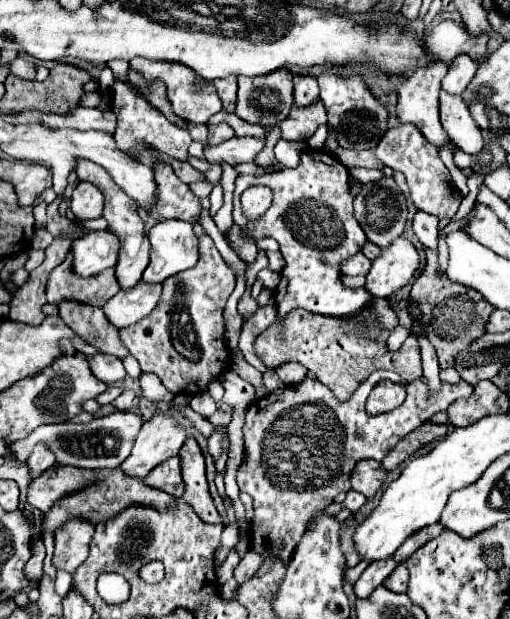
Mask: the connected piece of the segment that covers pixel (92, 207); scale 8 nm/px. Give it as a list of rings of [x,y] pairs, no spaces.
[[[81,181],[71,197],[71,211],[77,219],[99,219],[103,213],[103,193],[87,181]]]

